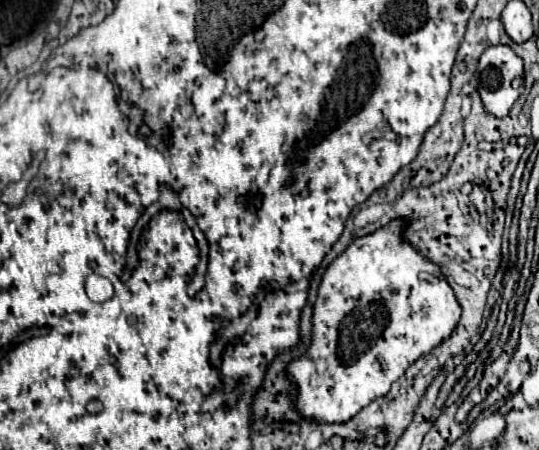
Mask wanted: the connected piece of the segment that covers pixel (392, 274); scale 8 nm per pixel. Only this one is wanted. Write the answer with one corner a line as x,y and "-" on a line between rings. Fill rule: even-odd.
393,221
371,235
355,239
325,271
313,305
313,339
301,357
285,367
295,385
293,407
305,421
347,423
373,399
383,397
391,383
421,355
437,347
455,329
461,307
449,283
439,275
435,263
421,257
409,243
403,243
403,221

